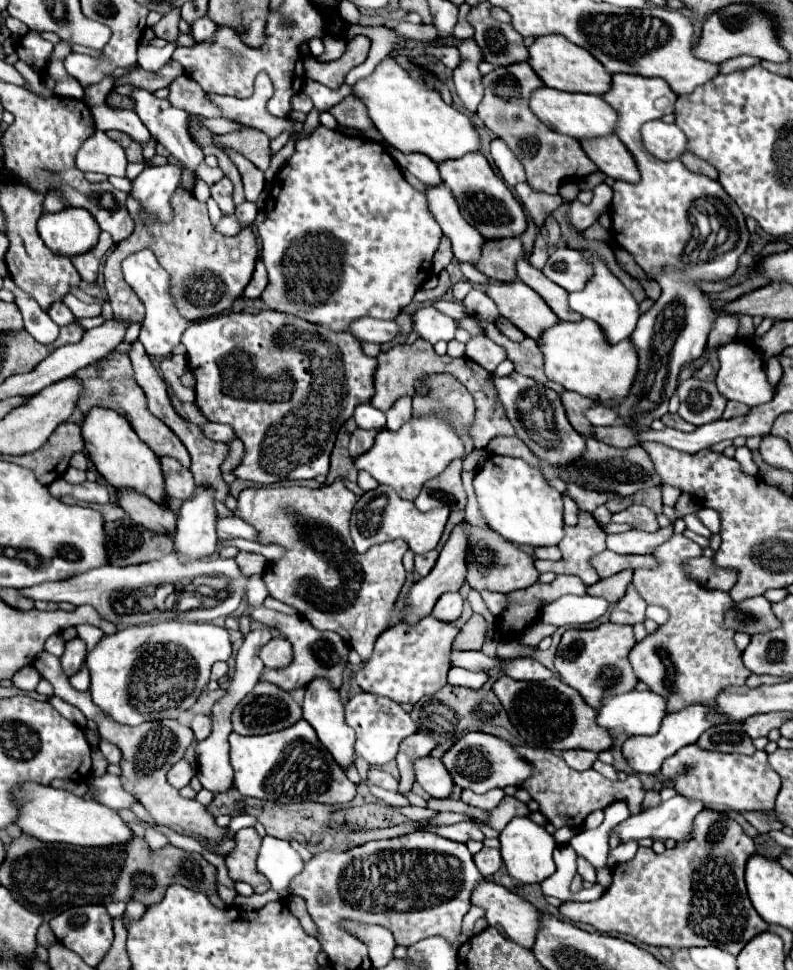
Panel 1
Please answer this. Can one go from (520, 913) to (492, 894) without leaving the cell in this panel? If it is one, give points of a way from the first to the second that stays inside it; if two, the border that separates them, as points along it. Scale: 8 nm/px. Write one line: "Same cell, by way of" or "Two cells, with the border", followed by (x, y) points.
Same cell, by way of (507, 903)

